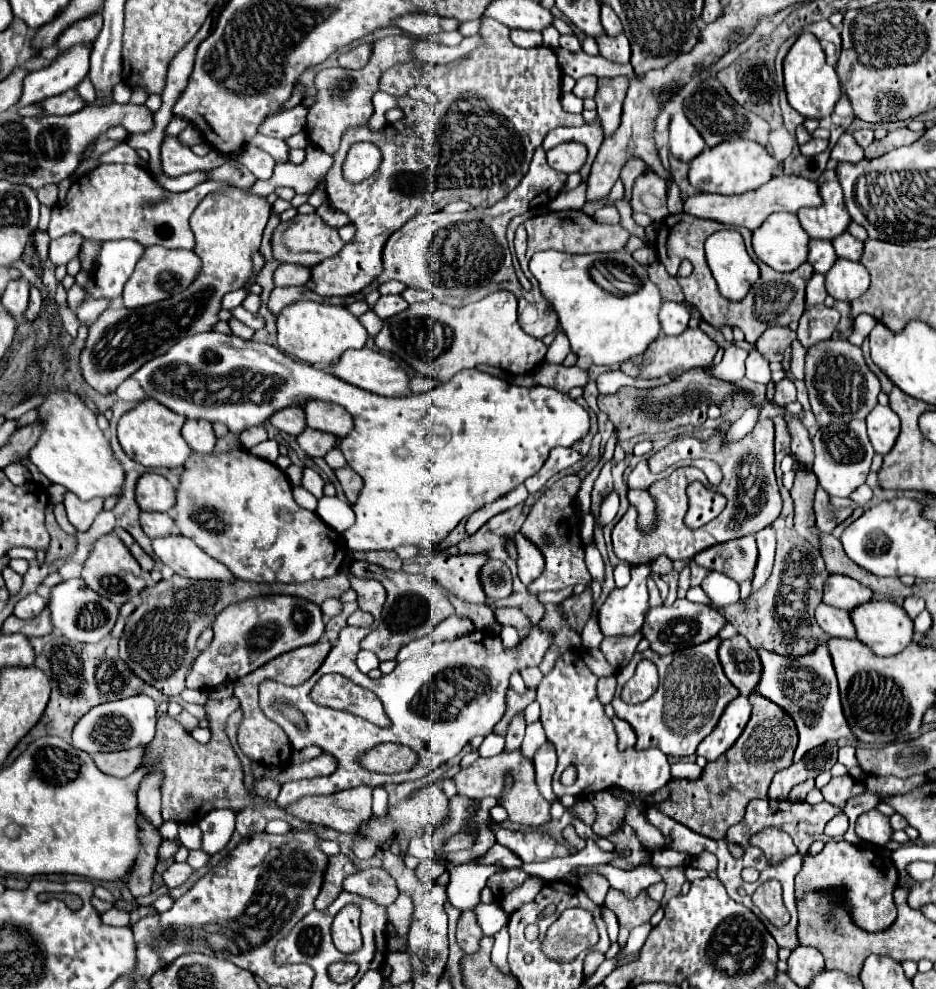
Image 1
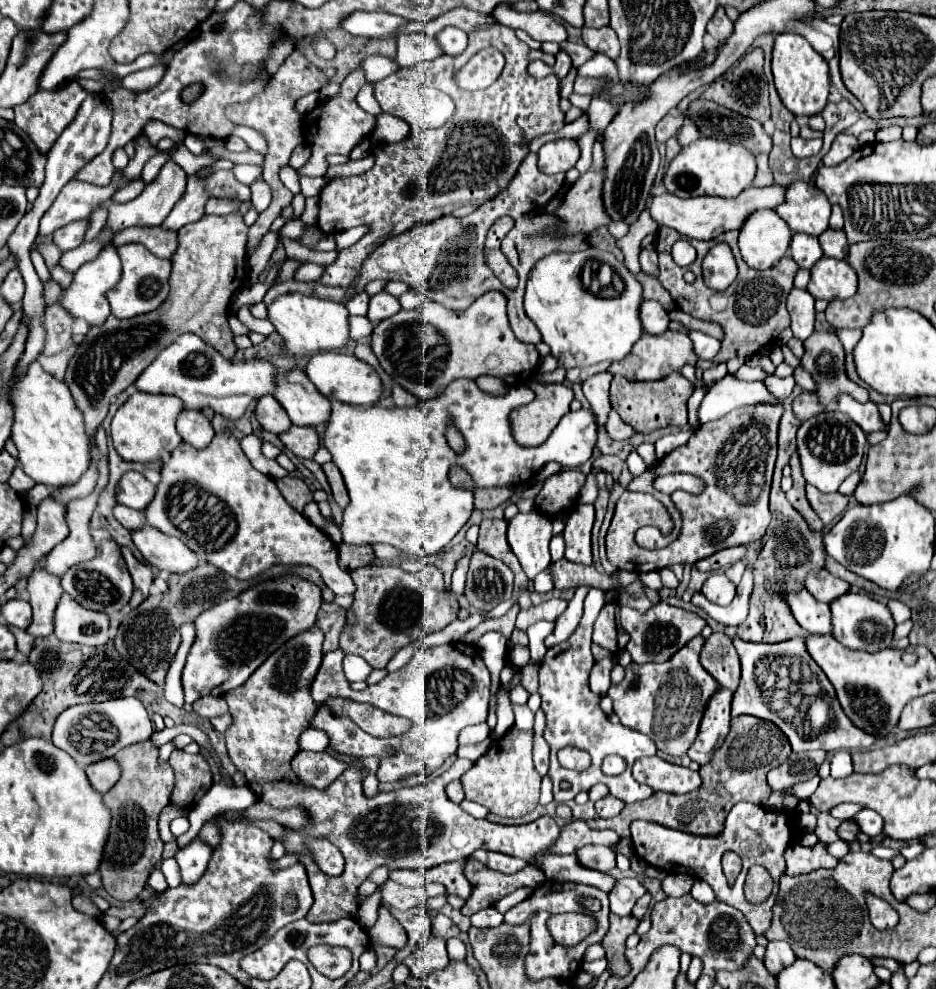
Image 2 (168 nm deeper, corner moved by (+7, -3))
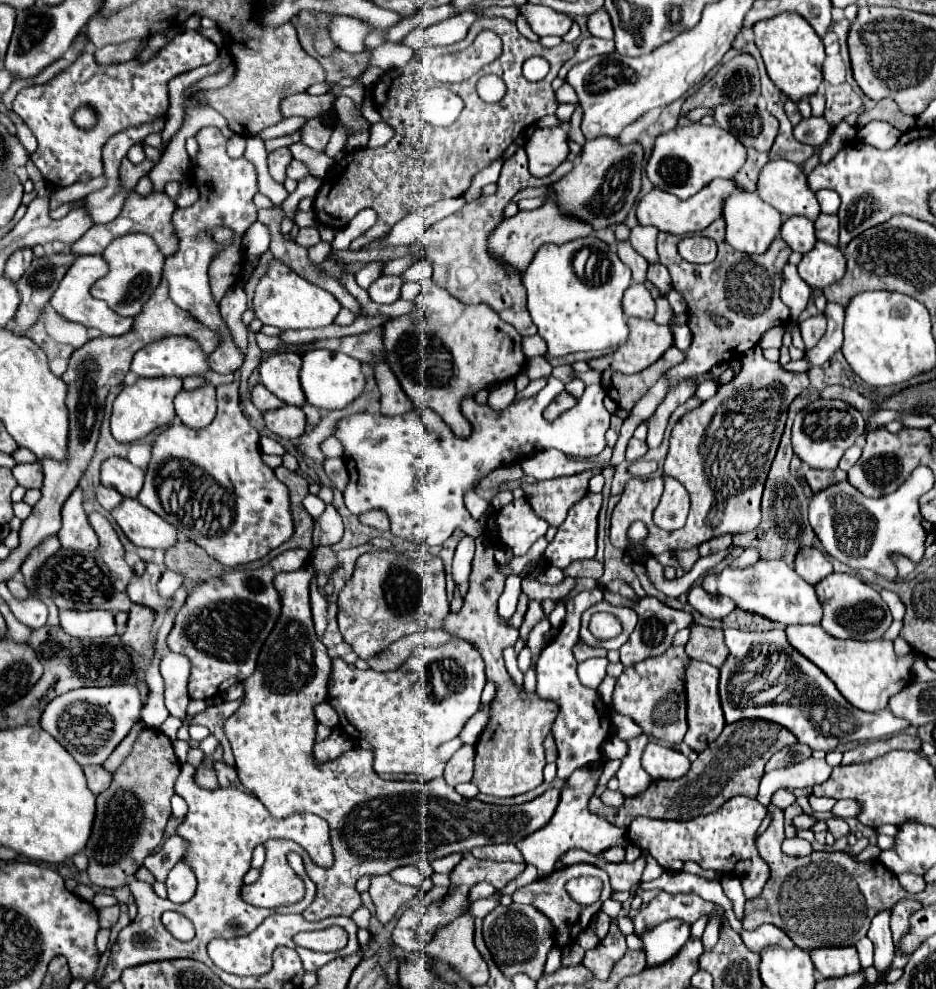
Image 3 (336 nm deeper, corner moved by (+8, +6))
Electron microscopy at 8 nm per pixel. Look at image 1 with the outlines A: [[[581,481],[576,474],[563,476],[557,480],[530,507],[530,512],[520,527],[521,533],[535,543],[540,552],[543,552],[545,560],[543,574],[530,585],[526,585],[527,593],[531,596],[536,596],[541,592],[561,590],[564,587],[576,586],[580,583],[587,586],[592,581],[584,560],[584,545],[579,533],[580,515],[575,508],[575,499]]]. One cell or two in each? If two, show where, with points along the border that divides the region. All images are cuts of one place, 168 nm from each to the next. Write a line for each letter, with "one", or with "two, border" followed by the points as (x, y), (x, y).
A: one

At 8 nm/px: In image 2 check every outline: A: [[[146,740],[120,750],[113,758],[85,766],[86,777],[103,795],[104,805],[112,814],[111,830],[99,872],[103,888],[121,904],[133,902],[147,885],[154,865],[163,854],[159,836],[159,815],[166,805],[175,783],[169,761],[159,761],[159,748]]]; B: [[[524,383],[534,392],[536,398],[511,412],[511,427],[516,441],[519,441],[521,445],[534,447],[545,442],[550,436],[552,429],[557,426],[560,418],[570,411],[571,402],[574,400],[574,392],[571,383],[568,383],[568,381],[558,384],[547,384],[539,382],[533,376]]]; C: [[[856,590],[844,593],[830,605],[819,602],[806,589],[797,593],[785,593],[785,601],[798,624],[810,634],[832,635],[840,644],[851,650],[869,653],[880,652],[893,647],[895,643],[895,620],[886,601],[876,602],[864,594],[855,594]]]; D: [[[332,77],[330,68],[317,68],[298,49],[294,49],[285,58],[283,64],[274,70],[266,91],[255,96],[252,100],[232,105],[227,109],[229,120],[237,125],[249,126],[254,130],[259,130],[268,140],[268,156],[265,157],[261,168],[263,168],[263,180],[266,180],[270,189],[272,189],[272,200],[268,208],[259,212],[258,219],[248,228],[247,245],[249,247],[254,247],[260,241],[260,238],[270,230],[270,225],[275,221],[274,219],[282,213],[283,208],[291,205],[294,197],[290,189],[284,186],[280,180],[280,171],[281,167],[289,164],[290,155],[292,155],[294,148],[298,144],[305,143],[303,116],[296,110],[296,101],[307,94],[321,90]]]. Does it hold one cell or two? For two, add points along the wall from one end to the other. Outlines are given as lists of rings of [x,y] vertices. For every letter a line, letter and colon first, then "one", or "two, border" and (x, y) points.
A: two, border (113, 756), (119, 764), (121, 774), (117, 781), (103, 795)
B: one
C: two, border (829, 605), (831, 620), (832, 634)
D: one

